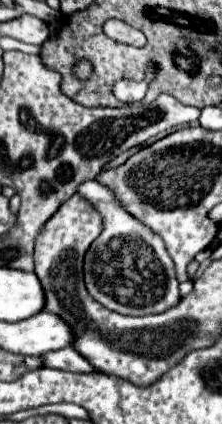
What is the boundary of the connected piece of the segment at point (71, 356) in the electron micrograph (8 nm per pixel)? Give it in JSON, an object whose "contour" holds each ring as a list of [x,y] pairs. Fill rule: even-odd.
{"contour":[[[67,347],[67,349],[61,349],[61,351],[53,351],[53,353],[45,353],[43,361],[45,361],[47,367],[61,369],[61,371],[71,371],[71,373],[95,373],[97,371],[73,347]]]}

